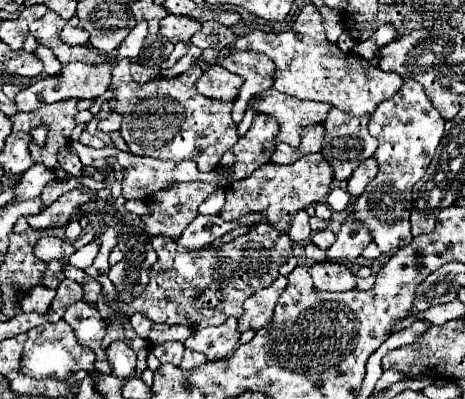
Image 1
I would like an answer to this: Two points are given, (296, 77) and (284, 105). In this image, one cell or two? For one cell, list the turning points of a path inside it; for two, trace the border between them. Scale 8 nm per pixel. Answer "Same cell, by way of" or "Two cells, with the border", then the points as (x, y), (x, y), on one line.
Two cells, with the border (274, 87), (275, 90), (288, 94), (289, 96), (294, 96), (295, 98), (301, 100), (312, 100), (322, 103), (329, 103), (332, 107)

